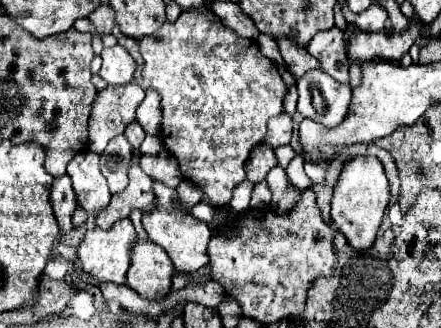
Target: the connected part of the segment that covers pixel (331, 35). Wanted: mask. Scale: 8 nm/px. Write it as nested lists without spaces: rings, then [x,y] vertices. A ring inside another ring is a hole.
[[[338,27],[318,33],[310,41],[306,51],[320,61],[320,67],[324,73],[334,77],[338,83],[348,83],[350,61],[346,57],[346,43]]]

